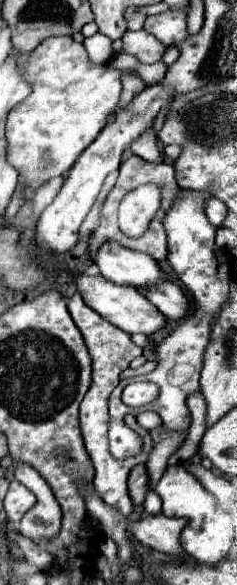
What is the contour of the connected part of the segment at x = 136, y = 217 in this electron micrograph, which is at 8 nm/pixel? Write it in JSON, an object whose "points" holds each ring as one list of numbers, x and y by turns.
{"points":[[143,184,131,190,119,206,119,228,131,238,139,238,147,232,149,222,161,208,161,188]]}

